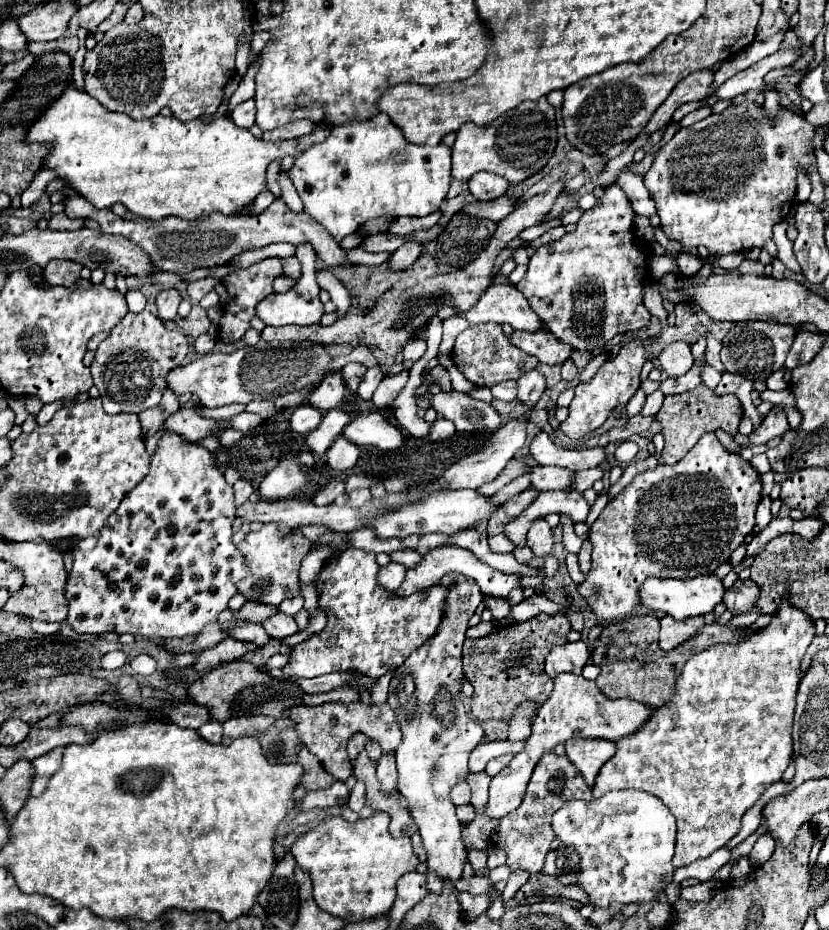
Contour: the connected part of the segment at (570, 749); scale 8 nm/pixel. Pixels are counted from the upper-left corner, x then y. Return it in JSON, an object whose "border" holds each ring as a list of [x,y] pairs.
{"border":[[[573,737],[565,743],[567,757],[581,771],[585,781],[593,785],[599,769],[615,755],[615,743],[607,739],[585,739]]]}

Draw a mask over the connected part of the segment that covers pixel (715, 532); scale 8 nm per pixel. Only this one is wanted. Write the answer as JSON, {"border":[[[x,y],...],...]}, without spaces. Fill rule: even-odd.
{"border":[[[705,433],[679,463],[659,463],[653,471],[637,475],[617,497],[613,497],[611,503],[607,503],[589,533],[589,541],[593,543],[591,571],[587,573],[587,579],[577,585],[579,595],[589,603],[599,623],[609,623],[631,617],[635,609],[641,607],[639,589],[649,577],[695,579],[713,575],[713,571],[729,561],[731,553],[753,531],[759,501],[759,473],[741,455],[729,453],[717,441],[715,433]],[[593,589],[599,589],[601,595],[595,595]]]}

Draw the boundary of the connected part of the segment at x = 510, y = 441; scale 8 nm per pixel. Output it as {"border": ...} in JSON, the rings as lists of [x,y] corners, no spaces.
{"border":[[[523,415],[515,421],[509,421],[505,427],[501,427],[493,433],[493,437],[487,441],[487,445],[481,451],[471,453],[467,457],[463,457],[461,461],[457,461],[455,465],[451,465],[441,477],[441,479],[445,479],[445,487],[449,487],[449,489],[477,489],[483,483],[493,481],[505,469],[509,459],[513,459],[515,451],[519,451],[523,447],[523,443],[525,443],[525,421],[527,421],[527,415]]]}

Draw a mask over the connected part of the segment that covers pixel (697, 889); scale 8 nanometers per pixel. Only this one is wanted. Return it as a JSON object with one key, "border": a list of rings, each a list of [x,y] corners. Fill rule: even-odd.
{"border":[[[705,881],[705,883],[699,883],[695,887],[681,887],[679,899],[685,899],[685,901],[707,901],[707,899],[711,899],[713,889],[717,889],[721,885],[723,885],[721,881]]]}

